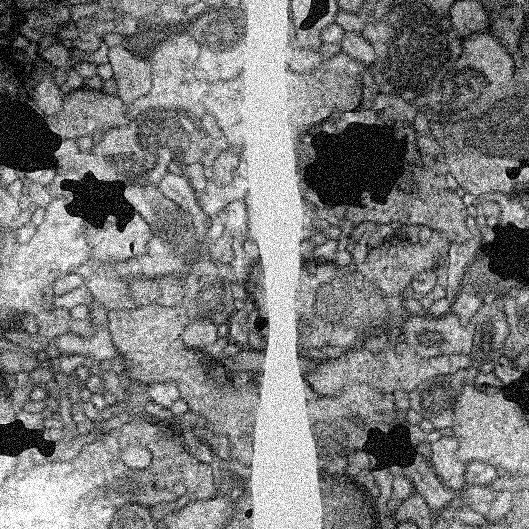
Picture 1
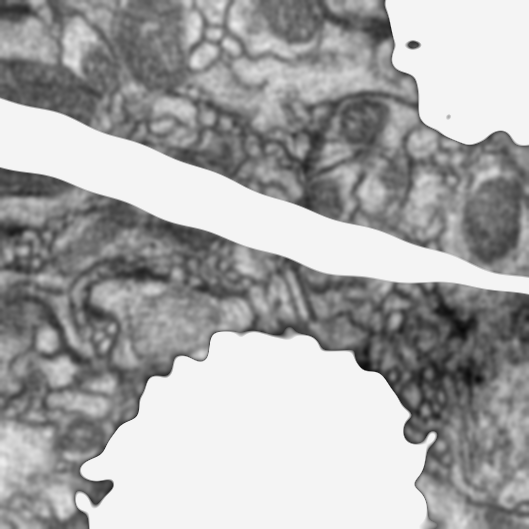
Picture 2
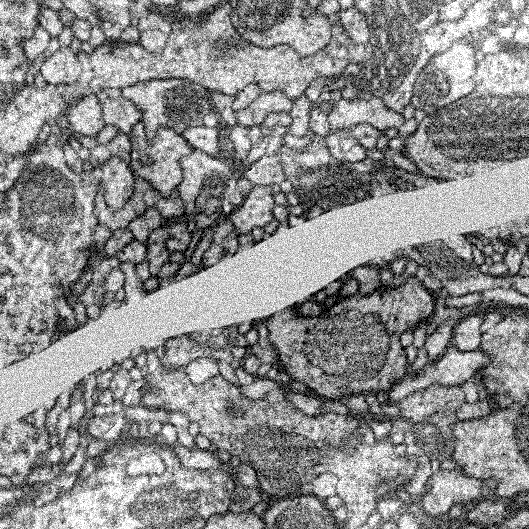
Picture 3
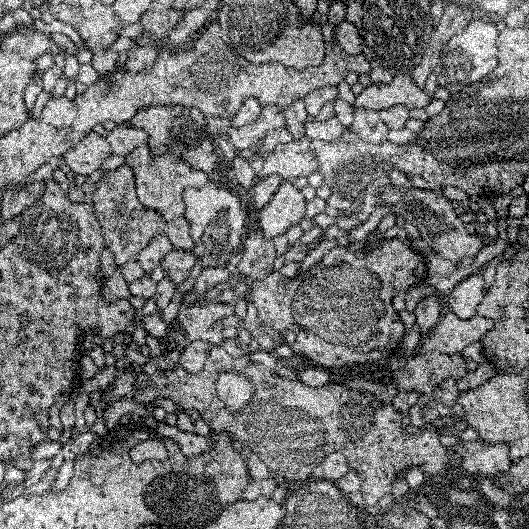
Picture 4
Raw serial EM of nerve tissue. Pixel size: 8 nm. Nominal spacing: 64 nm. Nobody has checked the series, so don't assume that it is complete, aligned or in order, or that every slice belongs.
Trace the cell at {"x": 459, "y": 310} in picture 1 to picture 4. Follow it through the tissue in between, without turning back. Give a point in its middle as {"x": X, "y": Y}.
{"x": 467, "y": 293}

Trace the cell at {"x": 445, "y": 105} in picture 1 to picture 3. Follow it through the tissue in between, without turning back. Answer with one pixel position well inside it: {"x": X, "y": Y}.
{"x": 447, "y": 79}

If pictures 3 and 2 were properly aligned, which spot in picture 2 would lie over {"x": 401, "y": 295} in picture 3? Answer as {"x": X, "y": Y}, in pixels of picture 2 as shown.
{"x": 122, "y": 284}

